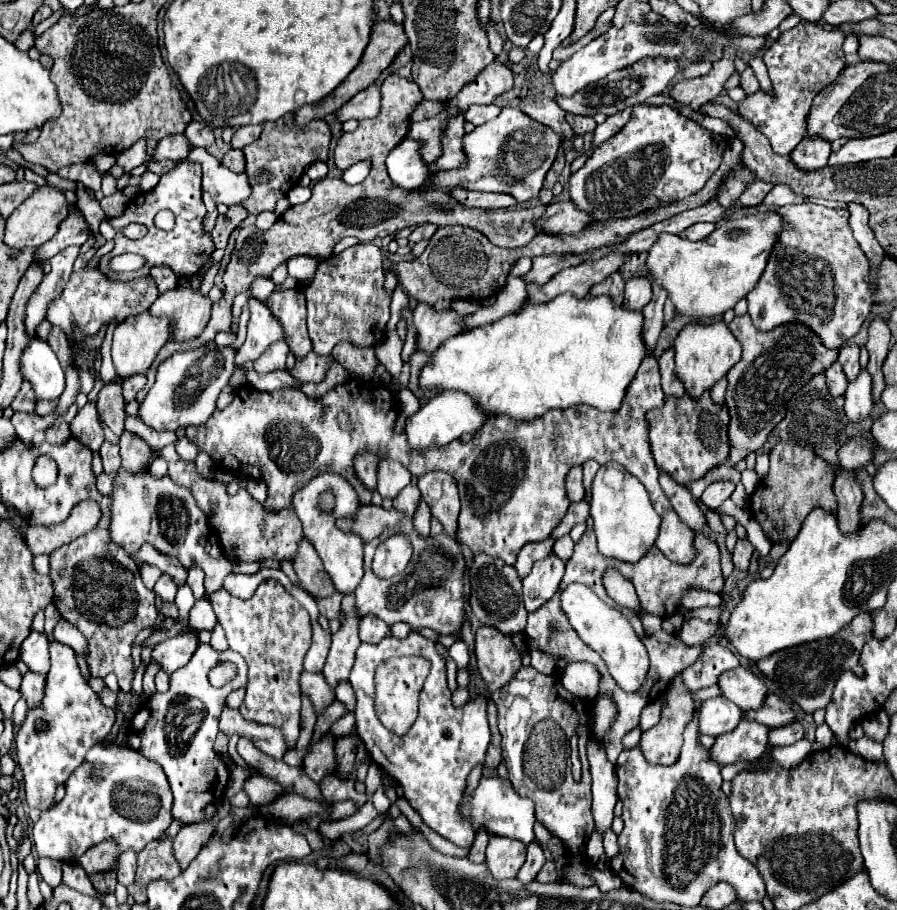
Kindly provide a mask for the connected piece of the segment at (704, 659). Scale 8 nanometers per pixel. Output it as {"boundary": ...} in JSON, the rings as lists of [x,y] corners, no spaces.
{"boundary":[[[718,644],[704,648],[702,656],[682,672],[682,684],[688,692],[718,684],[720,674],[738,666],[738,658]]]}

